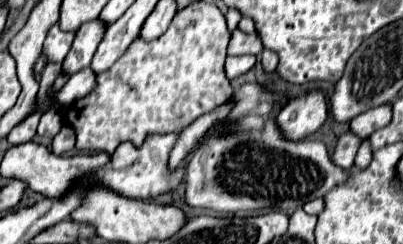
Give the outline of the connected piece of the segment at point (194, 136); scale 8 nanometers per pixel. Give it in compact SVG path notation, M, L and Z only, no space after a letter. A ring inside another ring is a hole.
M220 105L220 107L212 109L210 113L200 115L194 123L190 123L190 125L180 133L180 139L176 141L176 147L172 147L172 151L170 151L170 157L168 157L170 167L172 167L172 169L180 167L180 163L186 161L188 155L196 149L196 145L200 143L200 139L210 131L210 125L216 123L216 119L224 119L224 115L228 115L228 107Z

